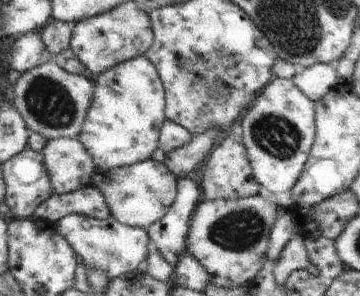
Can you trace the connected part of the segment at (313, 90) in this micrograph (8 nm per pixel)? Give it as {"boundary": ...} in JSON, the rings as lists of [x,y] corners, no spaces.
{"boundary":[[[318,63],[300,69],[291,81],[308,99],[315,103],[339,84],[340,80],[337,78],[334,68],[334,65]]]}

